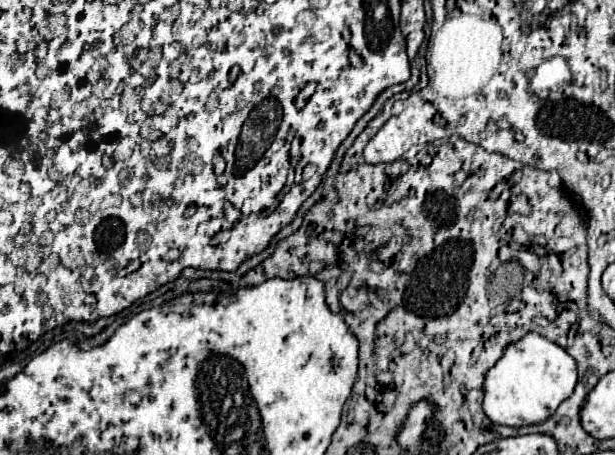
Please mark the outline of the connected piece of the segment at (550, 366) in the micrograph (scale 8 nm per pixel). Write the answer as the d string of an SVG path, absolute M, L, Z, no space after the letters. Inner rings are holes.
M531 331L517 343L511 343L503 357L485 373L483 411L497 425L523 427L539 423L555 413L559 403L573 393L575 383L575 359L557 343Z

